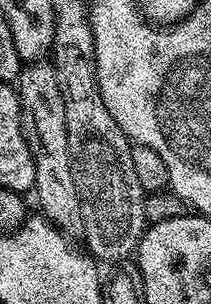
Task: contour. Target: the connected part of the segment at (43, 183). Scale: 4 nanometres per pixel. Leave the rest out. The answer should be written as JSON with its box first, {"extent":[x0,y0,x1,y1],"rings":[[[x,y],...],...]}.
{"extent":[17,60,83,236],"rings":[[[40,60],[24,65],[19,72],[17,83],[19,103],[21,104],[21,128],[25,136],[25,144],[29,144],[29,152],[33,156],[35,184],[33,194],[39,197],[42,217],[68,236],[78,235],[83,228],[83,217],[79,211],[79,194],[75,191],[73,168],[69,160],[69,136],[65,132],[65,100],[61,100],[61,88],[57,84],[57,72],[50,61]]]}

